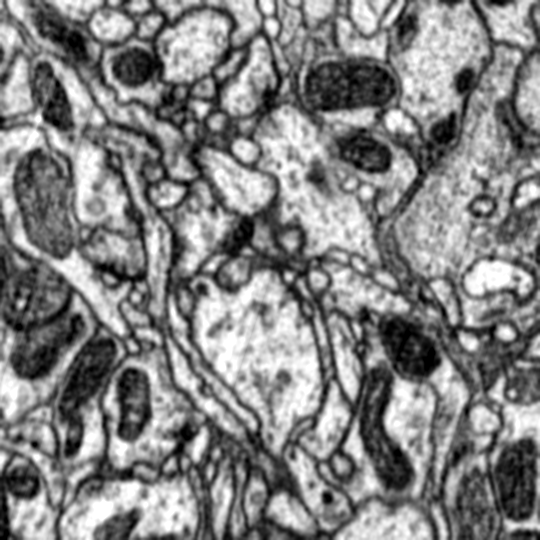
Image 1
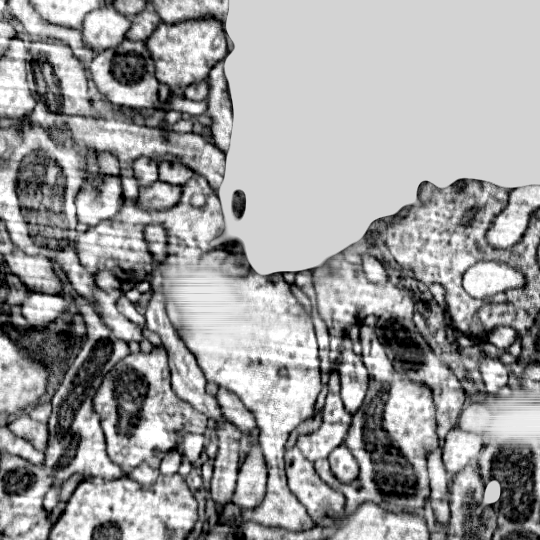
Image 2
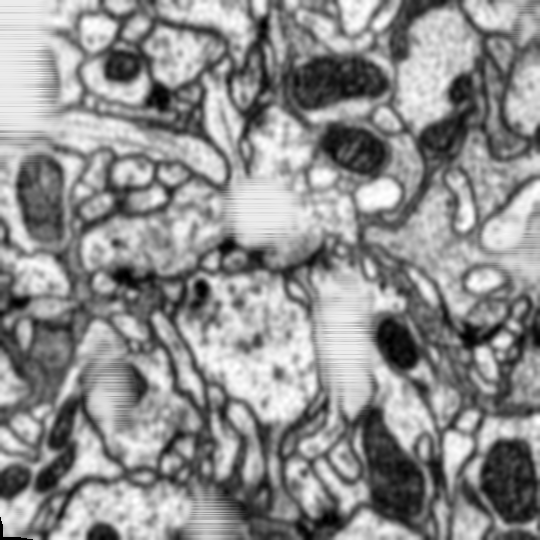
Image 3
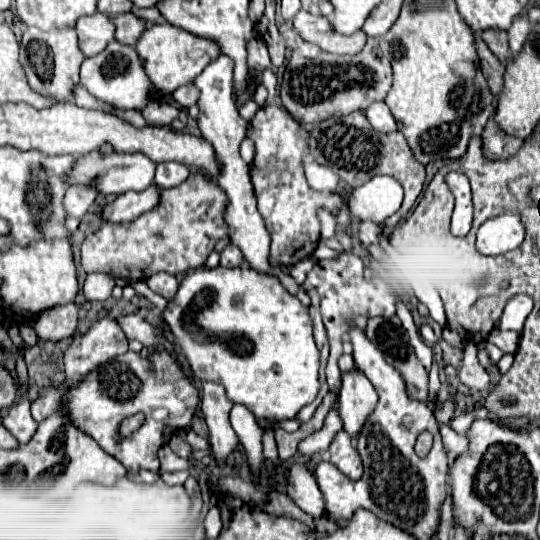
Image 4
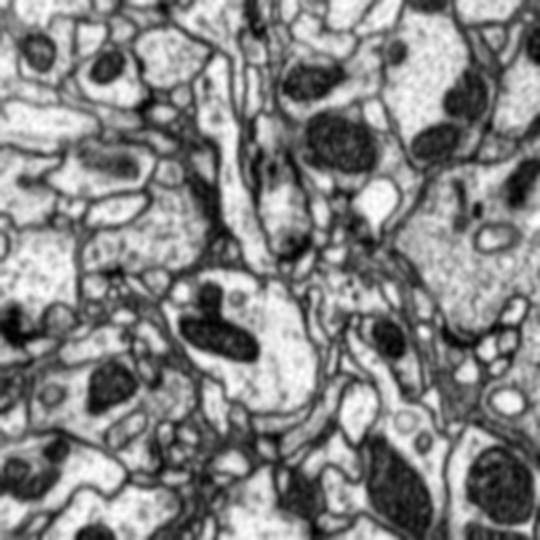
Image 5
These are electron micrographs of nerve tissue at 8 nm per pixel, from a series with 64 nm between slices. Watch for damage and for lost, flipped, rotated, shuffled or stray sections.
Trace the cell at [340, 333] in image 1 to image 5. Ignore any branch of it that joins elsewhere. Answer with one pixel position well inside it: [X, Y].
[360, 405]

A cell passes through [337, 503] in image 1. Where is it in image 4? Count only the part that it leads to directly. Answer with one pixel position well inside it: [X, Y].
[301, 487]

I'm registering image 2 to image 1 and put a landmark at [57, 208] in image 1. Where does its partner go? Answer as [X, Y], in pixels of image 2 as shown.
[57, 208]

